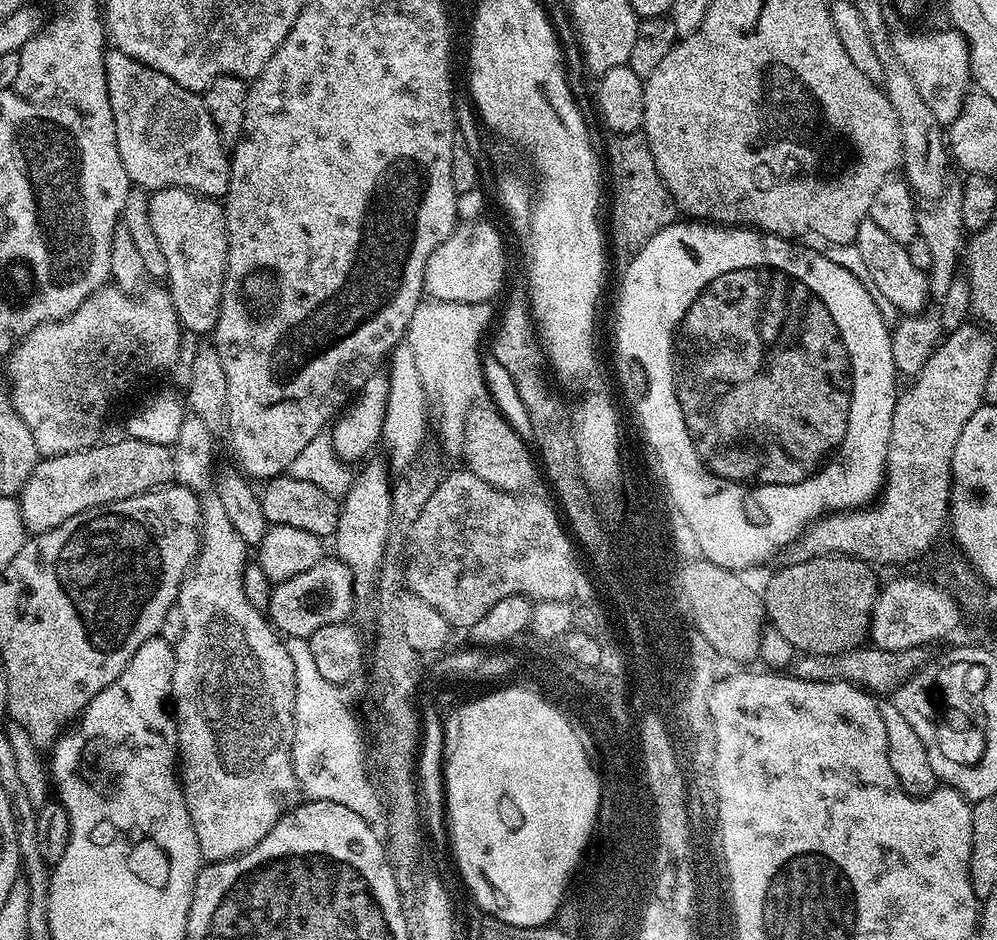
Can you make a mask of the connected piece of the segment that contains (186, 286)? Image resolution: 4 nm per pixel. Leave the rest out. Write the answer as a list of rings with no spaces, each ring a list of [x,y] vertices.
[[[158,188],[149,195],[150,224],[162,246],[162,255],[166,258],[166,287],[172,295],[174,310],[181,325],[192,332],[211,333],[218,322],[222,286],[228,265],[228,231],[224,217],[224,205],[213,197],[200,196],[185,188]]]

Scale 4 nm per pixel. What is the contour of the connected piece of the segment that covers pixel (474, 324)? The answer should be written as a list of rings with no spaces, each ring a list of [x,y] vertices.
[[[425,299],[414,310],[408,323],[406,343],[414,353],[414,362],[428,395],[434,428],[440,431],[440,440],[450,455],[459,457],[464,441],[466,414],[477,407],[476,400],[485,395],[482,348],[480,335],[491,318],[488,304],[455,304],[441,300]]]

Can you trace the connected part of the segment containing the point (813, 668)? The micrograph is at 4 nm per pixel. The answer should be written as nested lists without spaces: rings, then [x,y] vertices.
[[[861,646],[849,648],[846,652],[840,652],[836,656],[823,656],[806,652],[797,655],[790,665],[791,675],[809,680],[810,682],[830,682],[831,680],[844,680],[847,684],[853,684],[863,688],[877,697],[884,698],[887,692],[896,692],[903,689],[908,681],[916,675],[917,649],[904,649],[897,652],[884,650],[875,646]]]

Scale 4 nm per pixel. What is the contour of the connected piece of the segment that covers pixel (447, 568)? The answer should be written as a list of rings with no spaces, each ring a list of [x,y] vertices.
[[[459,471],[439,481],[413,524],[405,566],[407,591],[418,594],[418,598],[426,598],[426,602],[441,612],[456,630],[470,630],[474,622],[502,598],[527,596],[533,602],[572,600],[582,568],[576,565],[577,549],[557,509],[552,509],[544,500],[528,496],[532,494],[504,492],[490,486],[490,482],[482,482],[478,474]]]

